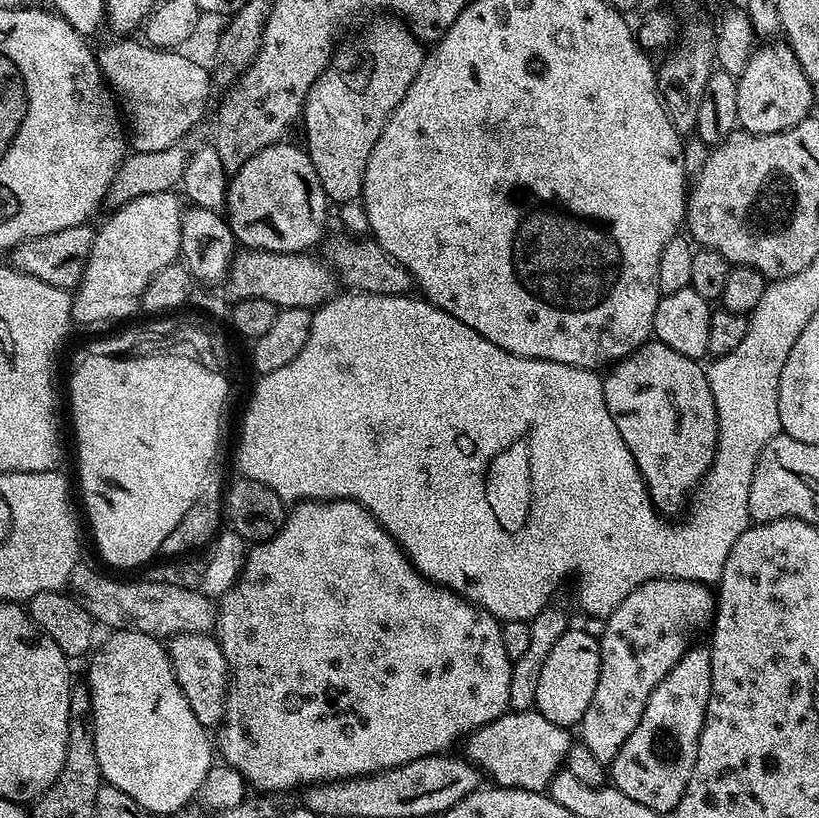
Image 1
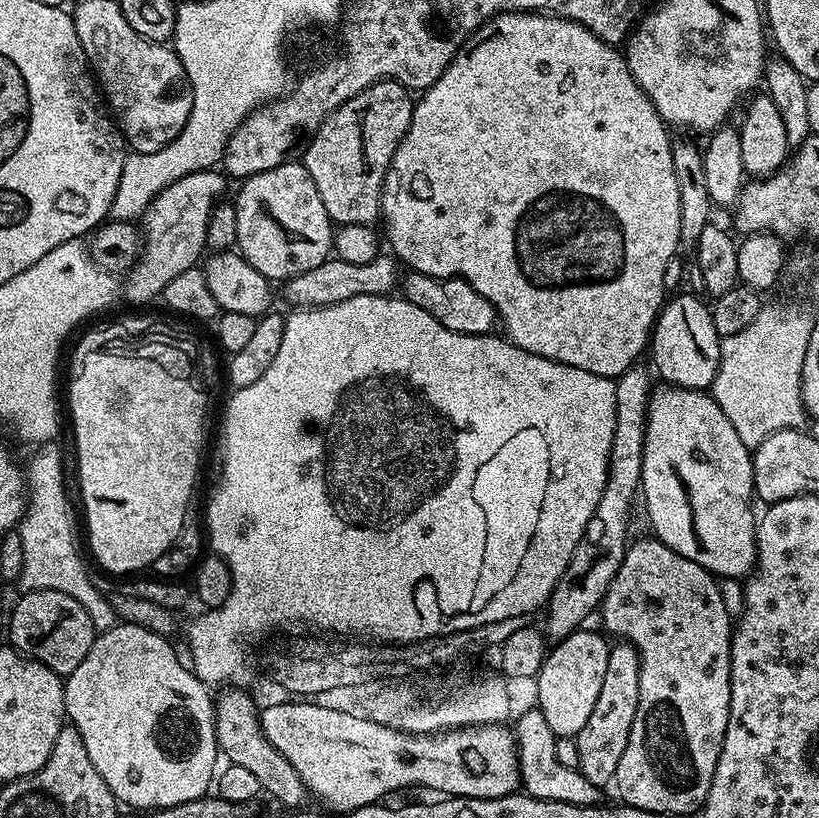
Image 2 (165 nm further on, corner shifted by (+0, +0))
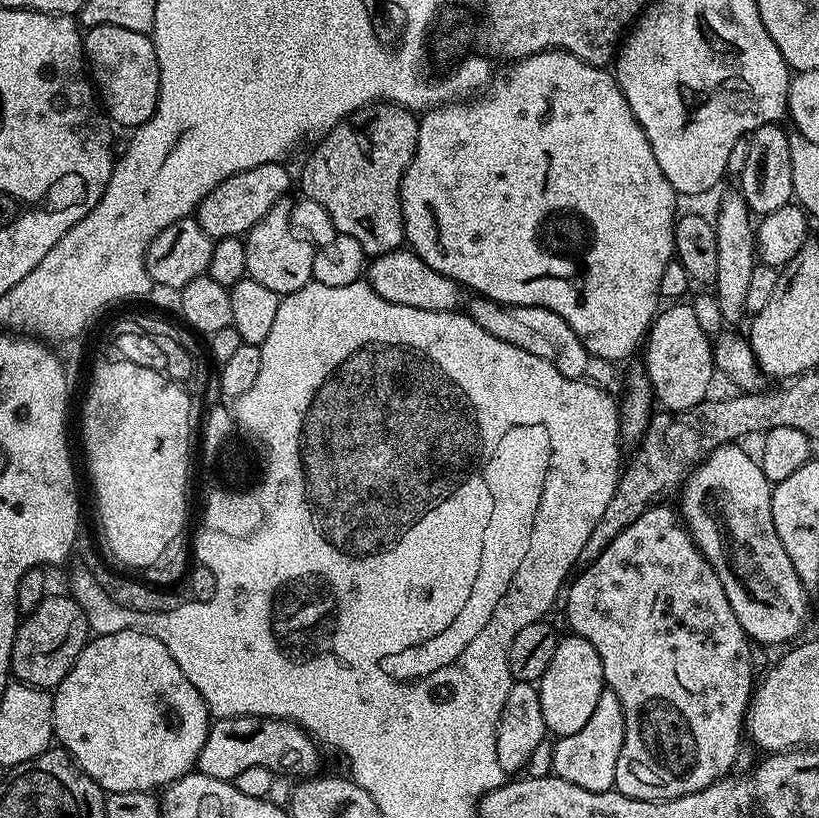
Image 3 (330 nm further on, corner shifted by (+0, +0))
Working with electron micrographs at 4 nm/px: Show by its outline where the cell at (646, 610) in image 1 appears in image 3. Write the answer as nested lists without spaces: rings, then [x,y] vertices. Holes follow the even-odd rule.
[[[606,690],[602,698],[598,698],[598,706],[594,706],[594,714],[590,714],[590,722],[578,730],[578,734],[561,736],[552,745],[552,775],[566,778],[566,782],[574,782],[574,786],[582,786],[582,790],[610,792],[616,786],[618,770],[618,754],[622,754],[622,742],[626,738],[626,718],[622,714],[622,702],[618,702],[618,694]]]

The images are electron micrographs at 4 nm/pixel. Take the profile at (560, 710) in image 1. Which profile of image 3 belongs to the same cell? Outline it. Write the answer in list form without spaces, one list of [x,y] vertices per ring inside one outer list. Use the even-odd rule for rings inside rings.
[[[568,634],[565,640],[564,637],[557,639],[554,658],[550,658],[550,666],[546,666],[546,674],[542,674],[538,687],[545,729],[556,738],[578,734],[578,730],[590,722],[590,714],[594,714],[598,698],[602,698],[606,691],[598,650],[594,650],[586,638],[575,634]]]

